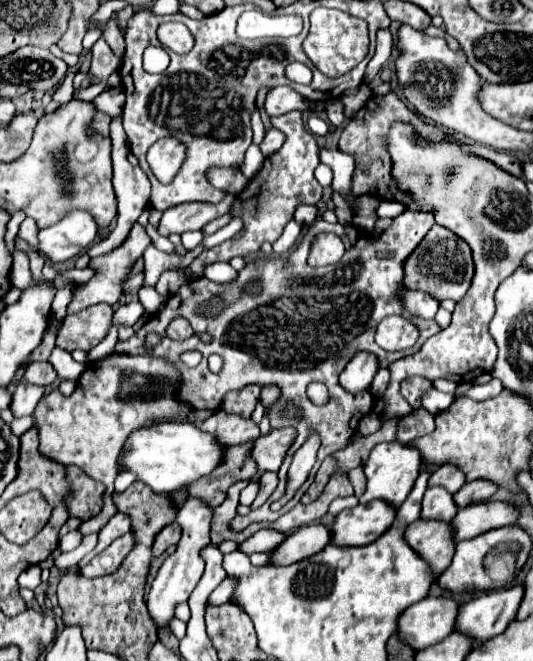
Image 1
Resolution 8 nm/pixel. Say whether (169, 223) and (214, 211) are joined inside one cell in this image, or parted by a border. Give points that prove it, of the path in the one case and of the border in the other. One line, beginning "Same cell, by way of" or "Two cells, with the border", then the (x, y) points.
Same cell, by way of (178, 225)

